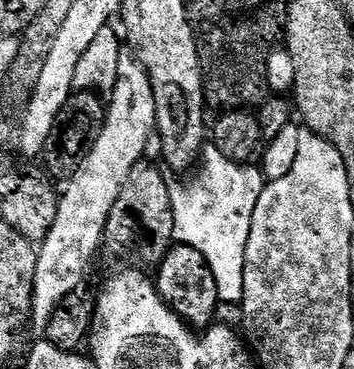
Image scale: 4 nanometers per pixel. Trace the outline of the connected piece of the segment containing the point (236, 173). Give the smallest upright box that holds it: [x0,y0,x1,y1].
[172,148,266,301]

